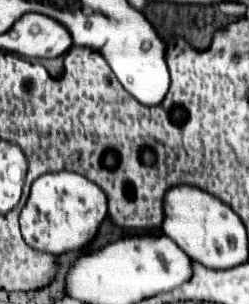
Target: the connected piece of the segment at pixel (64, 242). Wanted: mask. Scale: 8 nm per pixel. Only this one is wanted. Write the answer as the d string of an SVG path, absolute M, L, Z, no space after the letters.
M69 171L47 173L33 181L31 195L21 211L21 233L33 249L51 255L61 255L67 251L87 247L91 239L97 235L105 215L107 199L95 183L91 183L83 175Z

